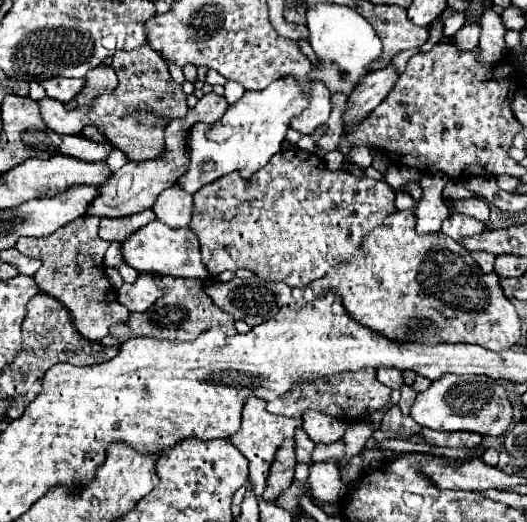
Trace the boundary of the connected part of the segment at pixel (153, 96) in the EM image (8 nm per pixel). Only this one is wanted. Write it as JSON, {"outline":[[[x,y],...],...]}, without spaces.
{"outline":[[[141,45],[133,51],[119,51],[113,55],[115,73],[119,77],[119,85],[111,93],[103,93],[93,99],[91,107],[77,107],[67,111],[63,103],[57,99],[45,97],[39,101],[41,119],[49,129],[59,135],[79,135],[87,125],[95,125],[107,143],[115,149],[121,149],[129,161],[145,161],[159,159],[163,155],[163,131],[169,121],[187,115],[185,93],[179,83],[175,83],[169,75],[167,63],[159,59],[159,55],[151,53],[147,45]]]}

